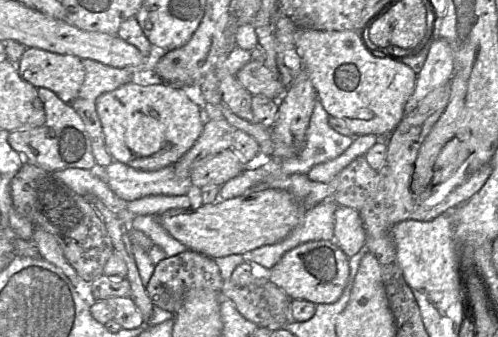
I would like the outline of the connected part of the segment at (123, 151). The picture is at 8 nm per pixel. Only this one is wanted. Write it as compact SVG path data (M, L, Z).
M138 80L105 92L96 99L96 112L107 150L113 160L142 171L156 171L174 165L194 146L204 128L198 106L198 94L190 94L182 87L165 82Z

